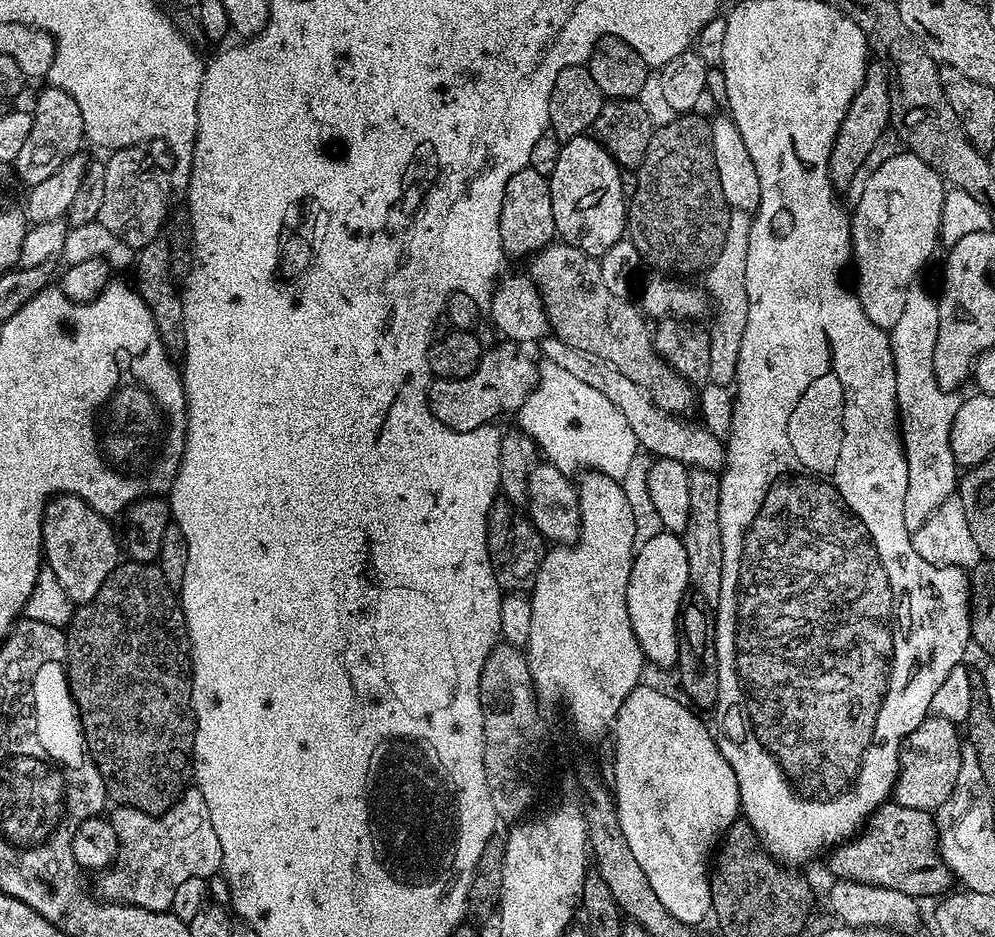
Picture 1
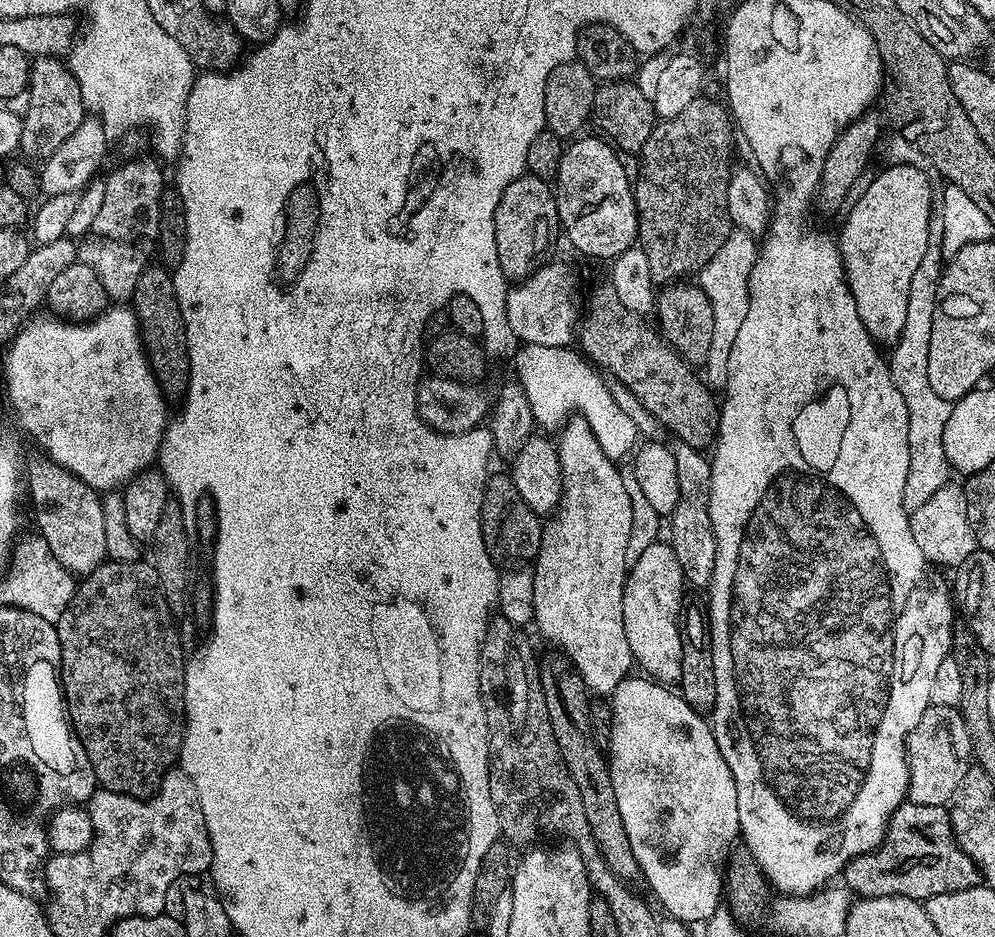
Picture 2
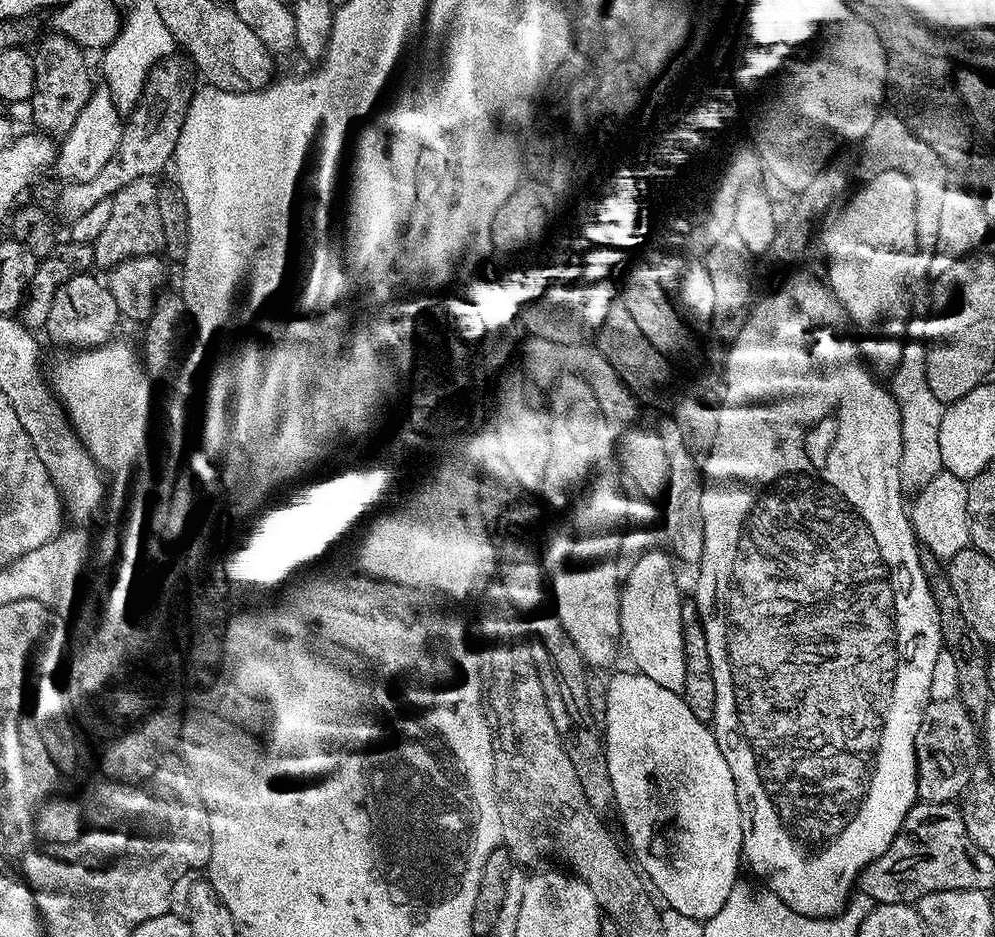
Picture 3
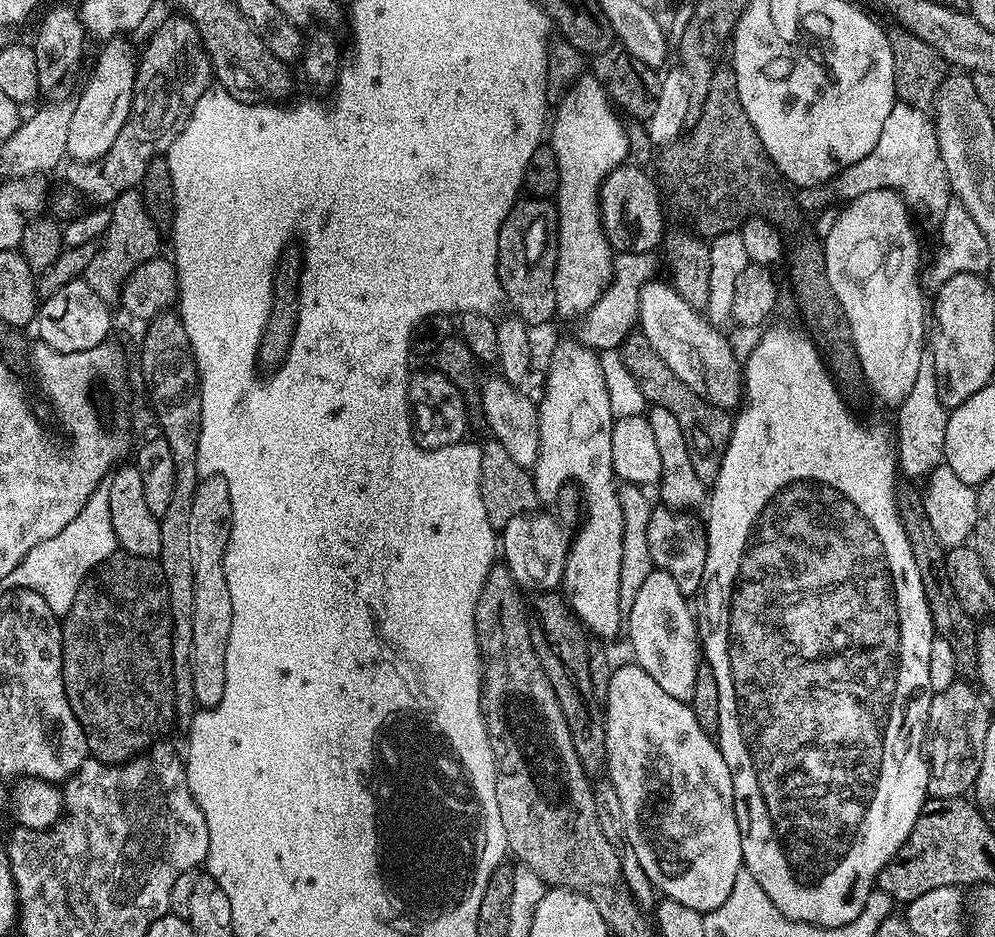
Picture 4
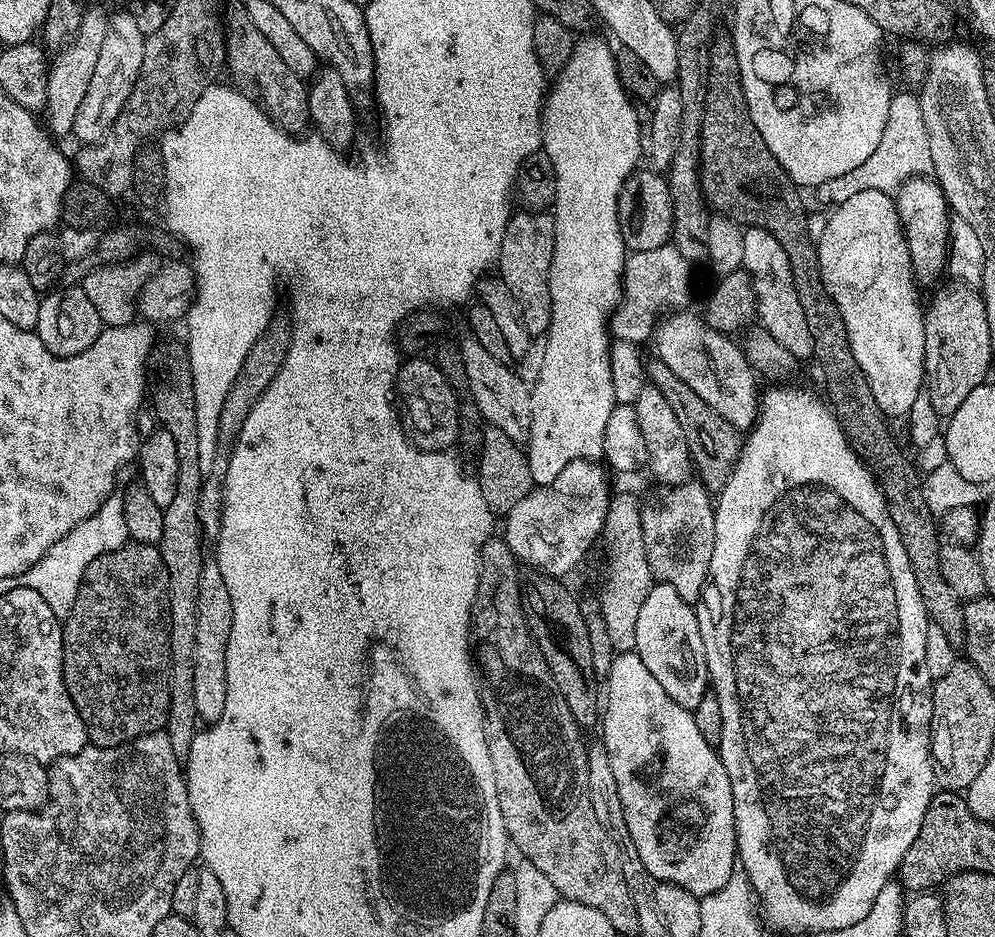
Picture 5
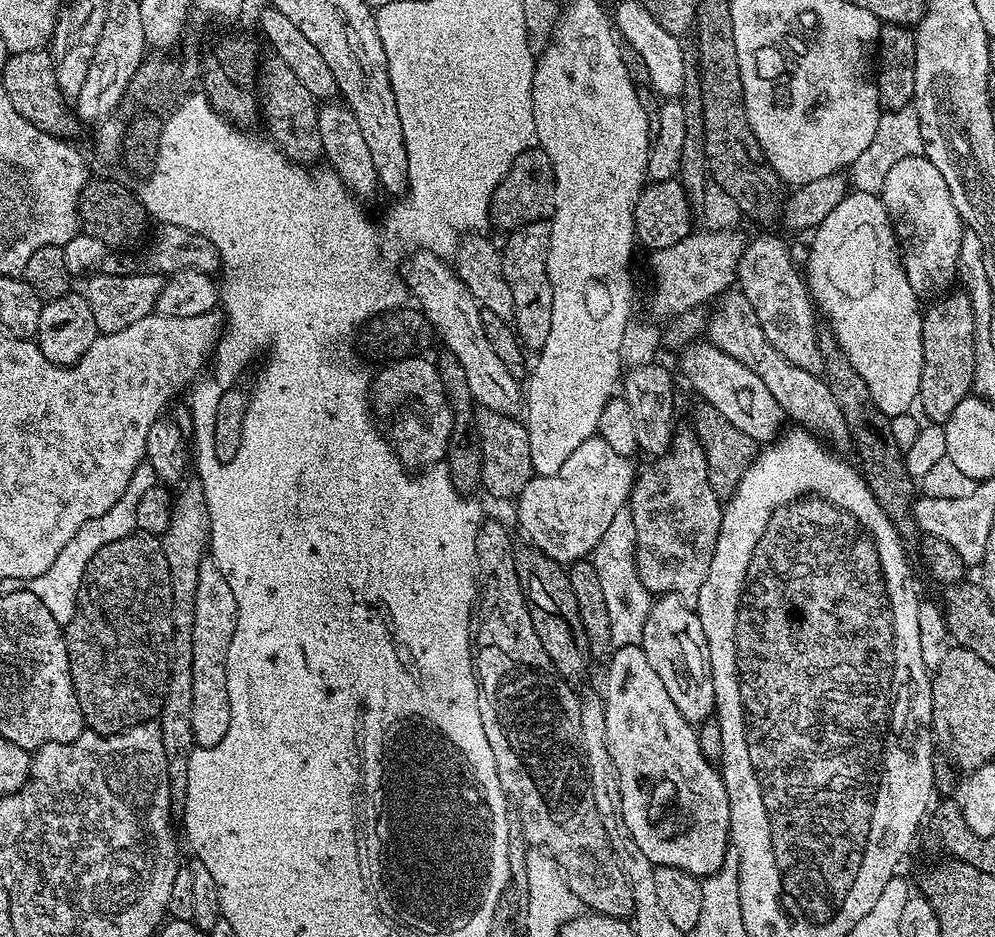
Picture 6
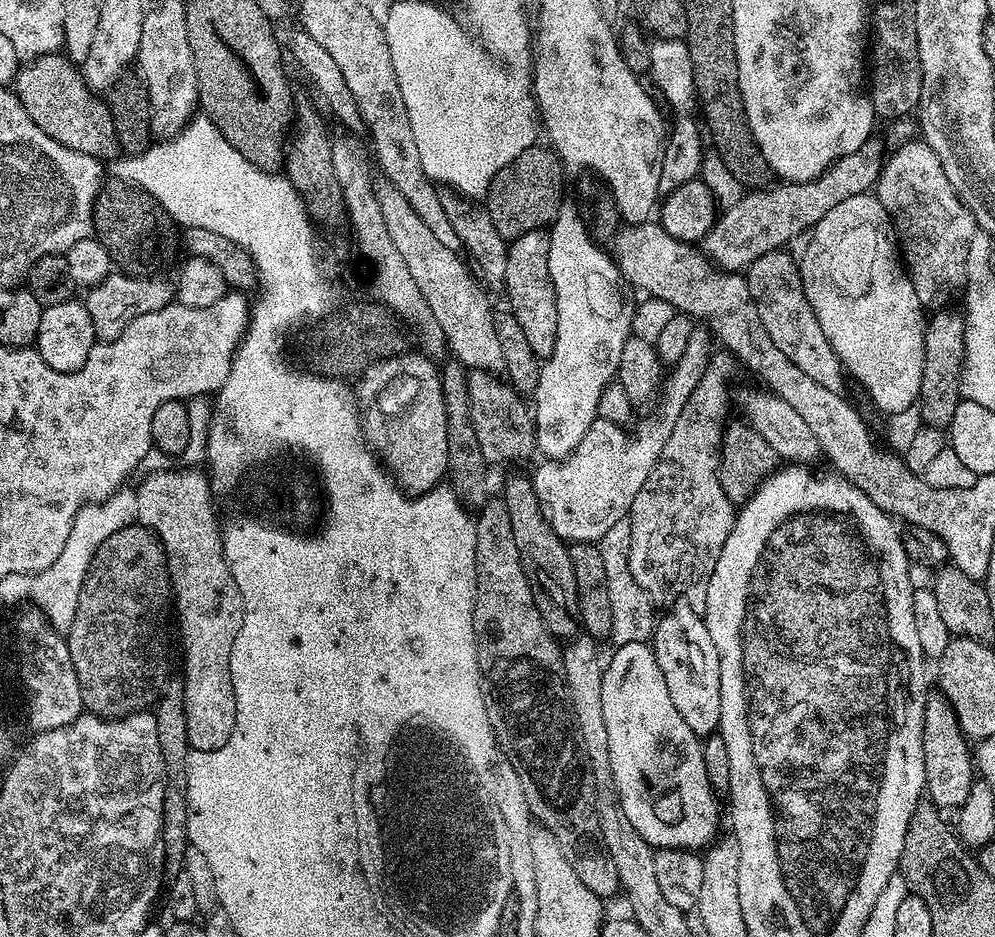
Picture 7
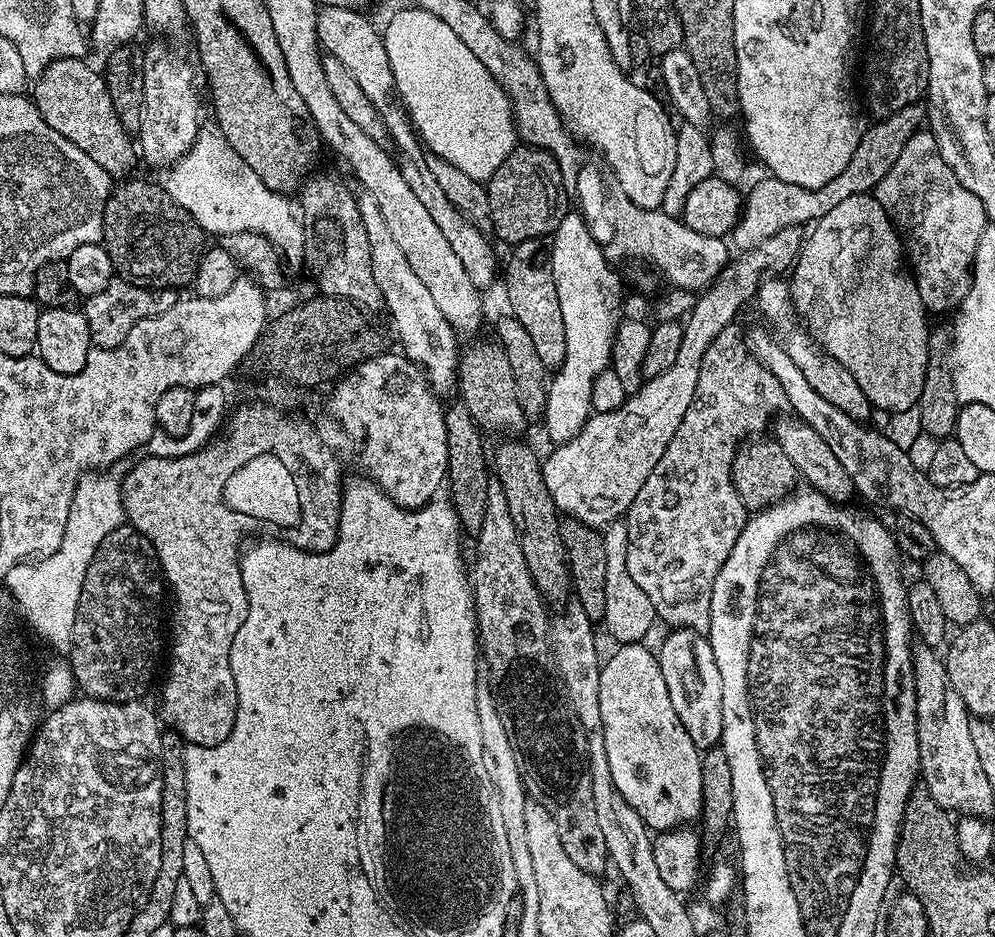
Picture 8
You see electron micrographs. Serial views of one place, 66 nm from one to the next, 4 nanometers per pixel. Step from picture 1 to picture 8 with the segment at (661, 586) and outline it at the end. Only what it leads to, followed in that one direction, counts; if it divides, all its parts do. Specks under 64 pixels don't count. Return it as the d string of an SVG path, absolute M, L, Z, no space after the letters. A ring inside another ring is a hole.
M672 628L669 633L658 647L658 659L662 678L666 678L666 690L670 690L670 702L674 702L674 710L678 718L682 718L682 726L686 726L686 734L690 734L690 742L694 742L696 748L717 747L722 741L722 674L714 658L712 643L705 633L689 628Z

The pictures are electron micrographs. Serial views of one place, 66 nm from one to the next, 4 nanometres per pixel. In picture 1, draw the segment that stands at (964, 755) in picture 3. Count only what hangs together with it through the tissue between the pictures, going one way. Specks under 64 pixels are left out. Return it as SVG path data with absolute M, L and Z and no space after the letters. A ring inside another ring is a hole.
M928 715L905 738L901 747L900 770L896 774L894 789L895 802L929 813L941 808L956 788L962 752L962 732L958 725L941 716Z

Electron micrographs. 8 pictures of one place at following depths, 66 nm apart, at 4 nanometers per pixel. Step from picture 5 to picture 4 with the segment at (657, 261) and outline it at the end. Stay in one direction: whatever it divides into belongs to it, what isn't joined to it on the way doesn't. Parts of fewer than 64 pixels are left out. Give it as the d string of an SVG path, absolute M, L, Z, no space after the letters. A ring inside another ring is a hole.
M621 252L612 262L612 279L594 306L583 313L584 325L580 328L579 343L593 350L619 349L630 333L637 327L640 315L640 291L651 280L657 279L657 257L650 252Z

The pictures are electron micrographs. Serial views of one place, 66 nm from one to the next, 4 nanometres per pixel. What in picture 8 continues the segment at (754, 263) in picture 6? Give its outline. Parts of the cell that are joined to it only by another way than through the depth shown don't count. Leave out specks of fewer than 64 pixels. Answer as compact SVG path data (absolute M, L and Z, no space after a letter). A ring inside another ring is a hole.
M765 278L761 280L759 288L756 289L754 304L760 307L761 314L768 319L766 324L772 335L782 346L782 350L786 350L786 354L790 354L790 358L794 358L794 366L798 366L798 370L802 370L806 382L810 382L810 387L815 392L822 394L822 398L826 398L826 402L838 406L838 410L842 410L842 414L850 414L850 418L855 420L864 422L869 419L868 415L873 415L873 406L866 398L862 386L858 386L858 382L854 382L854 374L850 374L850 370L846 370L846 366L842 366L842 362L834 359L817 342L807 327L798 323L796 309L792 305L792 289L787 279Z

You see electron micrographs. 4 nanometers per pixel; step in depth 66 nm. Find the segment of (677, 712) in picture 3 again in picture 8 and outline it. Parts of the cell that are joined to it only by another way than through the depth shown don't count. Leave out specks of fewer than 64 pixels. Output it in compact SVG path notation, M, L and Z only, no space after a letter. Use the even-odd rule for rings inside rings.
M643 643L638 644L621 644L615 650L616 653L607 661L603 661L600 670L600 681L598 682L598 707L602 710L602 734L606 742L606 762L610 762L610 778L614 778L614 786L618 786L618 794L626 798L630 806L644 819L644 825L650 830L656 832L667 832L670 828L679 828L687 825L689 822L696 822L700 819L702 810L702 766L700 758L701 749L690 742L690 734L686 734L686 726L682 726L682 718L674 710L674 702L670 702L670 690L666 690L666 678L662 678L662 666L658 659L657 653L648 648L644 648Z

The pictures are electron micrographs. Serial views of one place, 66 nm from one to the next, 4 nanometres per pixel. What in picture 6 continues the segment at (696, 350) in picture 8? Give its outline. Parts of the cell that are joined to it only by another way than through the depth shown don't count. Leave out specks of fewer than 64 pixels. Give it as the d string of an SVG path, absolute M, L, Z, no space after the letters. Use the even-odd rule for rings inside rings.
M599 434L591 436L566 462L562 462L560 469L549 476L533 475L532 481L520 491L516 504L516 520L520 523L520 532L532 542L539 542L541 548L550 558L559 564L571 566L576 561L583 561L591 557L598 546L598 538L606 534L606 530L613 520L614 514L622 510L629 503L632 485L638 475L638 468L632 465L629 457L618 454Z

